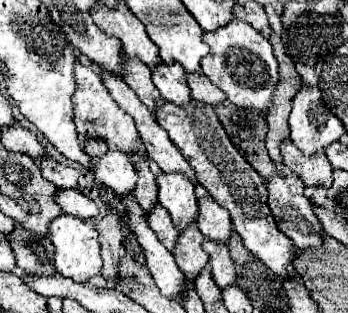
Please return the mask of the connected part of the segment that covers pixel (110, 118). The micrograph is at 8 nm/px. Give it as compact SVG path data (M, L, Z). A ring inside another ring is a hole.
M76 61L76 83L78 83L78 89L72 101L74 101L74 123L80 139L102 137L110 149L118 149L124 153L142 153L146 157L144 145L140 143L140 135L136 131L136 125L132 123L132 117L120 111L116 101L108 95L108 89L104 87L100 75L92 67L84 67Z

